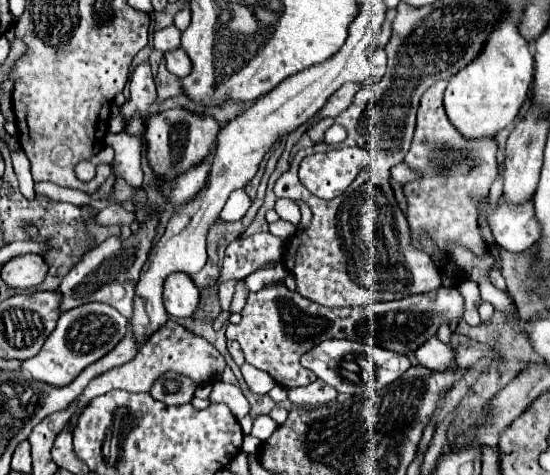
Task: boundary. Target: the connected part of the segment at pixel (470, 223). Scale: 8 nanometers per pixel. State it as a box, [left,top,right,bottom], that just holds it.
[404,81,496,257]

